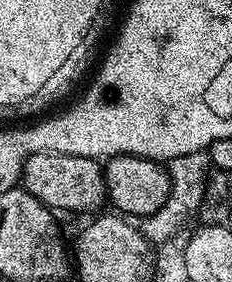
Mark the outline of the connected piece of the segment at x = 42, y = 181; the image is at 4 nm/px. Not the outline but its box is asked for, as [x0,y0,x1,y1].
[20,152,106,212]

